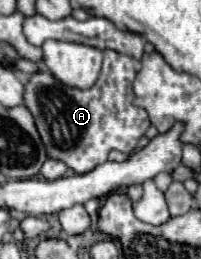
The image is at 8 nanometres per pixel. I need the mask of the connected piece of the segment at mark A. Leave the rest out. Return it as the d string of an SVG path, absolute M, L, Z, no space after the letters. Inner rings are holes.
M108 49L106 57L104 57L104 67L100 71L100 77L94 83L94 87L90 87L90 89L68 87L68 85L60 83L50 71L34 73L24 85L24 105L28 107L28 111L32 113L32 117L36 121L36 129L42 137L42 143L46 147L48 157L64 161L76 173L86 173L86 171L94 169L96 165L104 163L112 149L118 149L122 153L132 153L138 145L138 139L150 127L148 113L142 107L134 105L132 81L136 79L138 69L140 69L140 61L136 61L134 57L120 55L120 53Z

